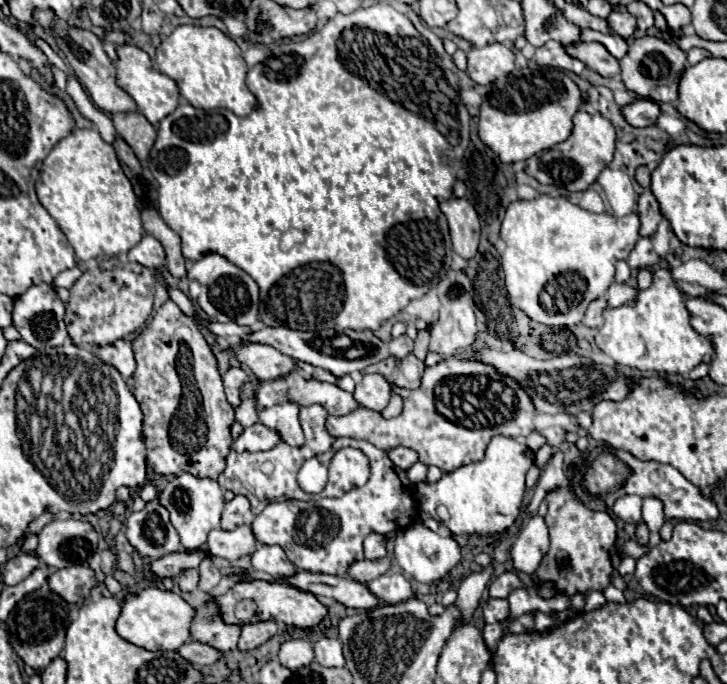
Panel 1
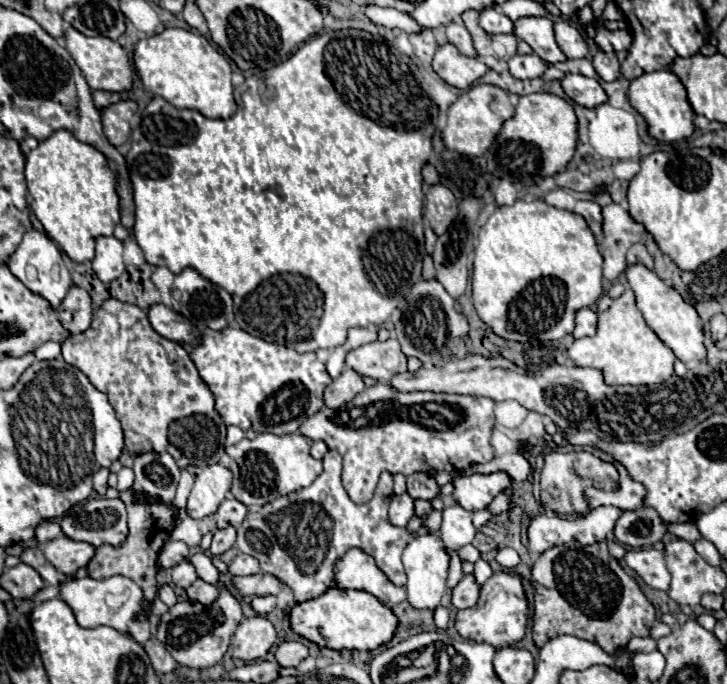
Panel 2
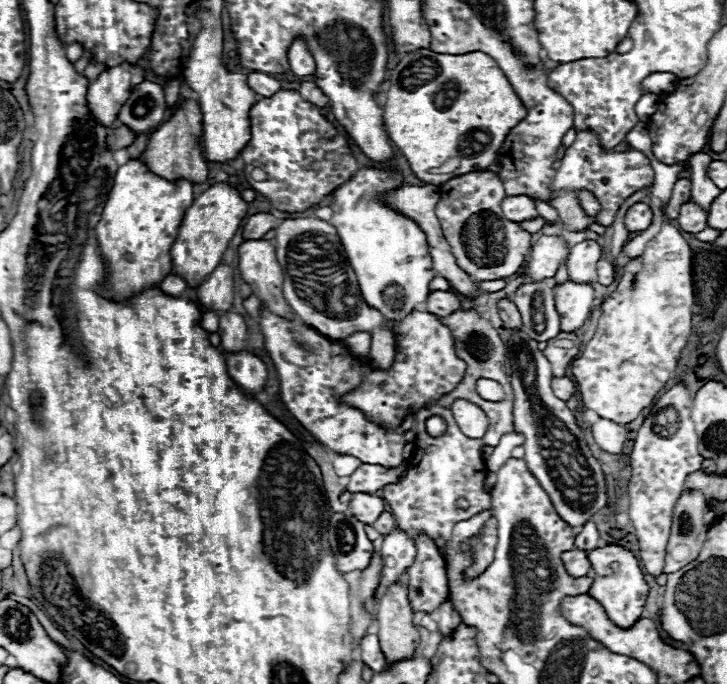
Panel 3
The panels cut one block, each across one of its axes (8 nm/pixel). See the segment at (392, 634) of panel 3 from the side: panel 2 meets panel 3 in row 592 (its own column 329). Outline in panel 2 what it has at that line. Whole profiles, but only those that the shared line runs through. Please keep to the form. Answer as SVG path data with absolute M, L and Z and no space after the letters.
M346 368L340 378L332 380L332 384L324 390L324 402L328 408L340 408L348 402L354 400L356 394L360 394L364 390L364 382L362 376L358 372L354 372L352 368Z

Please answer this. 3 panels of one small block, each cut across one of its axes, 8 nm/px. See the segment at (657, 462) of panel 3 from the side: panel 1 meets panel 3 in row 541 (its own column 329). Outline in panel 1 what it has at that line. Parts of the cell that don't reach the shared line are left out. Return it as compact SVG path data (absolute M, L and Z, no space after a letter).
M320 638L314 644L314 656L316 656L316 662L326 668L342 668L344 666L342 644L336 638Z

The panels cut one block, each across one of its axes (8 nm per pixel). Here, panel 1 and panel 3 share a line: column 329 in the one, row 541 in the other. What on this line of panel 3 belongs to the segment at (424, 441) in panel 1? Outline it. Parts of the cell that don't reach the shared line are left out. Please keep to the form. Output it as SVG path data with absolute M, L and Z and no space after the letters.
M420 536L416 540L416 558L408 570L408 598L416 612L436 610L448 596L446 564L436 544Z

